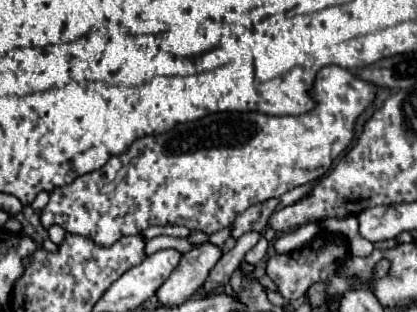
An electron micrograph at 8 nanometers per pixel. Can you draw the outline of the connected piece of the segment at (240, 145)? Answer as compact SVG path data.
M329 65L329 67L323 67L315 81L313 81L313 89L311 89L311 95L315 95L315 107L309 111L309 113L303 113L303 115L287 115L287 117L269 117L269 115L263 115L263 113L213 113L213 115L207 115L199 121L193 121L193 123L183 123L183 125L177 125L175 129L167 131L167 135L147 135L147 137L141 137L137 139L127 153L123 155L115 155L111 157L101 169L97 171L91 171L87 175L81 175L77 177L73 183L69 185L63 185L63 187L55 187L51 191L51 197L49 197L49 203L41 209L41 223L45 227L51 227L51 225L61 225L65 231L69 233L77 233L77 235L85 235L85 237L93 237L93 241L97 241L99 245L113 245L115 241L119 241L123 235L137 235L141 231L145 231L147 227L151 225L185 225L189 227L191 231L203 231L207 235L219 231L219 229L225 229L229 227L235 217L239 213L243 213L247 207L255 205L255 203L261 203L261 201L267 201L269 197L281 197L285 191L293 189L293 187L299 187L299 185L305 185L309 181L315 181L319 179L321 175L329 173L333 161L339 157L341 151L345 151L349 145L351 145L351 139L353 139L353 127L355 127L355 119L373 103L373 97L375 97L375 89L373 85L369 85L367 81L361 81L357 79L351 71L343 69L343 67L337 67L337 65Z

